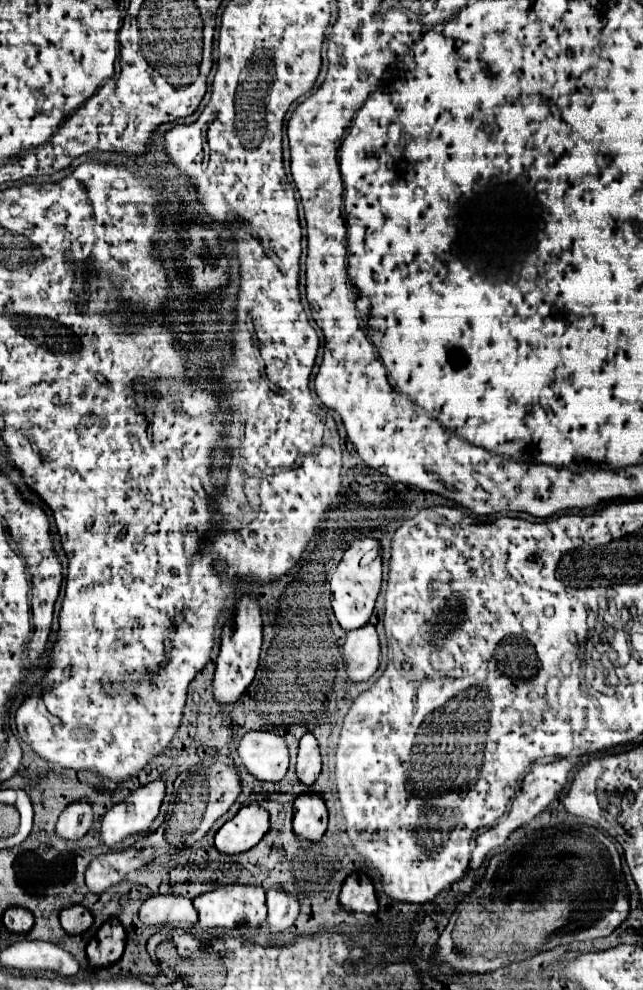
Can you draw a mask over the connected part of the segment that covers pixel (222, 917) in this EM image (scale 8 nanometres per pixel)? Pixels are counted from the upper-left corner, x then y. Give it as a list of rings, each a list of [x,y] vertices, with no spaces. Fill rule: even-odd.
[[[227,885],[203,893],[193,899],[193,905],[199,911],[199,923],[209,927],[227,927],[235,925],[259,925],[267,917],[265,889],[251,885]]]

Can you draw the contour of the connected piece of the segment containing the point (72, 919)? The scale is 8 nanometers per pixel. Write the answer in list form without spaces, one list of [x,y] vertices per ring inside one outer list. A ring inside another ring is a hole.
[[[73,905],[73,907],[65,907],[59,915],[61,919],[61,927],[69,933],[69,935],[79,935],[83,931],[87,931],[93,923],[93,915],[87,907],[83,905]]]

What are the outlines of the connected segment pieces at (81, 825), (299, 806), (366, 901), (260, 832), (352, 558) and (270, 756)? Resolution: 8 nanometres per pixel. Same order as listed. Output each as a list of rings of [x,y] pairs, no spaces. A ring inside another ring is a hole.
[[[87,799],[67,805],[57,821],[57,835],[63,839],[81,839],[93,825],[93,809]]]
[[[303,793],[293,805],[293,831],[299,837],[319,841],[327,829],[327,807],[323,797]]]
[[[351,873],[341,889],[339,897],[341,907],[351,909],[355,913],[375,913],[377,911],[377,895],[369,875],[365,873]]]
[[[259,805],[241,807],[215,835],[215,847],[221,853],[241,853],[255,847],[269,831],[269,813]]]
[[[361,537],[355,543],[349,545],[349,549],[343,553],[333,579],[331,579],[331,605],[335,611],[335,617],[339,621],[339,625],[345,631],[353,631],[359,629],[361,625],[365,625],[373,613],[373,605],[375,599],[379,595],[381,589],[381,579],[383,579],[383,569],[381,569],[381,545],[377,539],[373,537]]]
[[[249,731],[239,745],[243,765],[261,781],[279,781],[289,767],[289,745],[273,731]]]

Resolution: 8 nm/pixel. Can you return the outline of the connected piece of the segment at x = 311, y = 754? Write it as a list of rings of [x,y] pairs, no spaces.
[[[305,733],[299,741],[299,753],[297,753],[297,777],[305,785],[313,785],[321,771],[321,755],[319,755],[319,743],[313,733]]]

